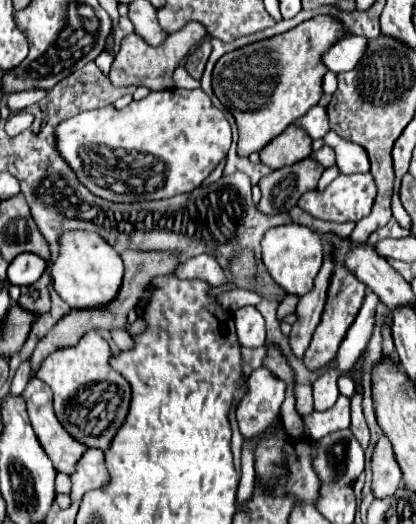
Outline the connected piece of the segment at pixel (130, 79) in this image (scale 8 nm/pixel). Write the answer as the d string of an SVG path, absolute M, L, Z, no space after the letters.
M196 22L184 26L180 32L170 34L168 40L160 48L152 48L152 46L144 44L144 40L140 40L138 34L130 34L130 36L126 36L122 40L120 52L116 54L116 58L112 62L110 80L118 88L124 88L124 86L144 86L144 88L148 88L152 92L156 92L156 90L168 90L168 88L174 86L174 82L172 82L174 70L188 56L188 52L192 50L192 46L196 42L200 42L204 36L206 36L204 26L196 24Z

